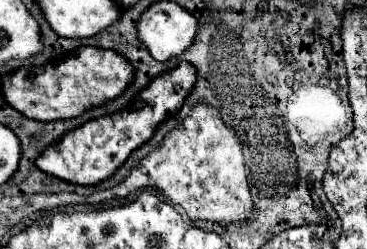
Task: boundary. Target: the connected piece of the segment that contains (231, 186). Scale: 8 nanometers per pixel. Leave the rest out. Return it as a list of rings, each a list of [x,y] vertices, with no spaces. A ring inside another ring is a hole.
[[[205,102],[193,106],[189,116],[165,134],[159,148],[133,166],[129,178],[125,176],[121,184],[111,188],[109,196],[127,196],[129,192],[153,188],[169,202],[183,206],[191,220],[209,220],[227,226],[229,222],[249,220],[255,214],[243,166],[241,140],[225,126],[221,114]]]

